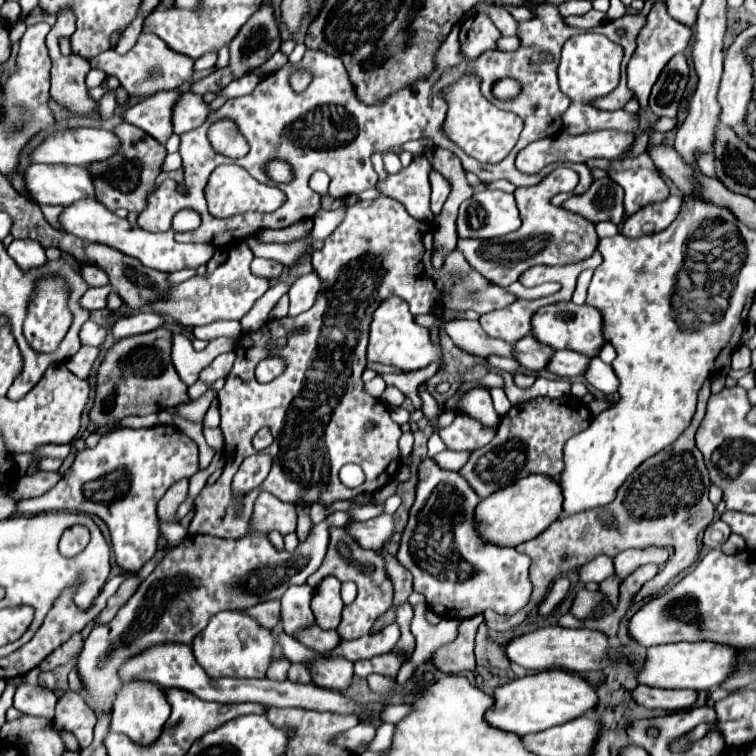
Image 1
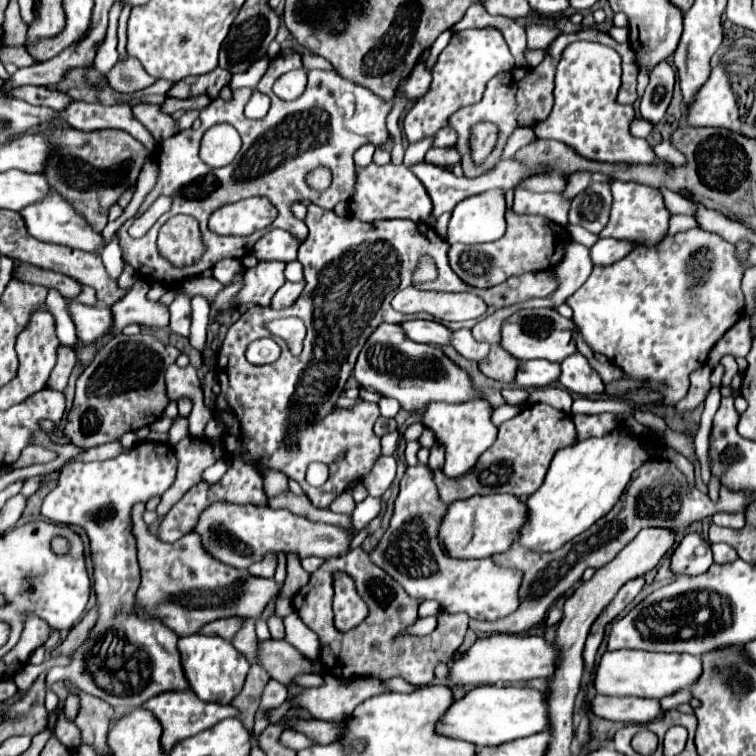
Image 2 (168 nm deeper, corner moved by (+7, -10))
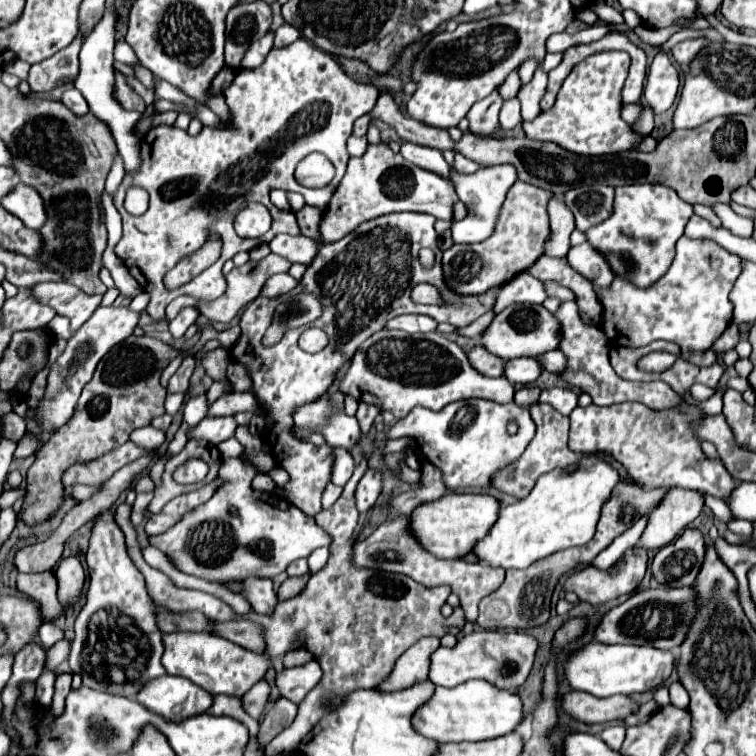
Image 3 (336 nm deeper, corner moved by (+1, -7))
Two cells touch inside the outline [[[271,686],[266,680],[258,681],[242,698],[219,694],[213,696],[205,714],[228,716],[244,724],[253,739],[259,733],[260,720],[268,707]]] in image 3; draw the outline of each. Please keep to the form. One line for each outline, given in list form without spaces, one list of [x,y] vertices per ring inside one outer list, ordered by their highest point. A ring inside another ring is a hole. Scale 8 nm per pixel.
[[[266,680],[258,681],[241,698],[242,708],[253,719],[261,720],[268,707],[271,686]]]
[[[219,694],[213,696],[211,706],[205,711],[205,714],[215,716],[228,716],[244,724],[249,732],[249,738],[253,739],[259,733],[260,721],[253,719],[242,708],[241,698],[229,695]]]

